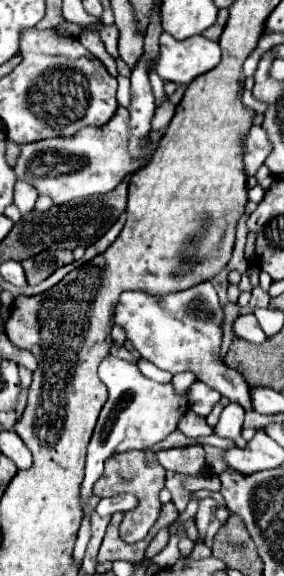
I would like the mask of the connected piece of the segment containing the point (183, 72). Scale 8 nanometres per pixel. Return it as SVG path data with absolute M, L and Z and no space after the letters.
M164 31L160 35L160 61L156 65L156 73L164 81L188 85L194 77L214 69L220 55L218 43L202 35L178 41Z

